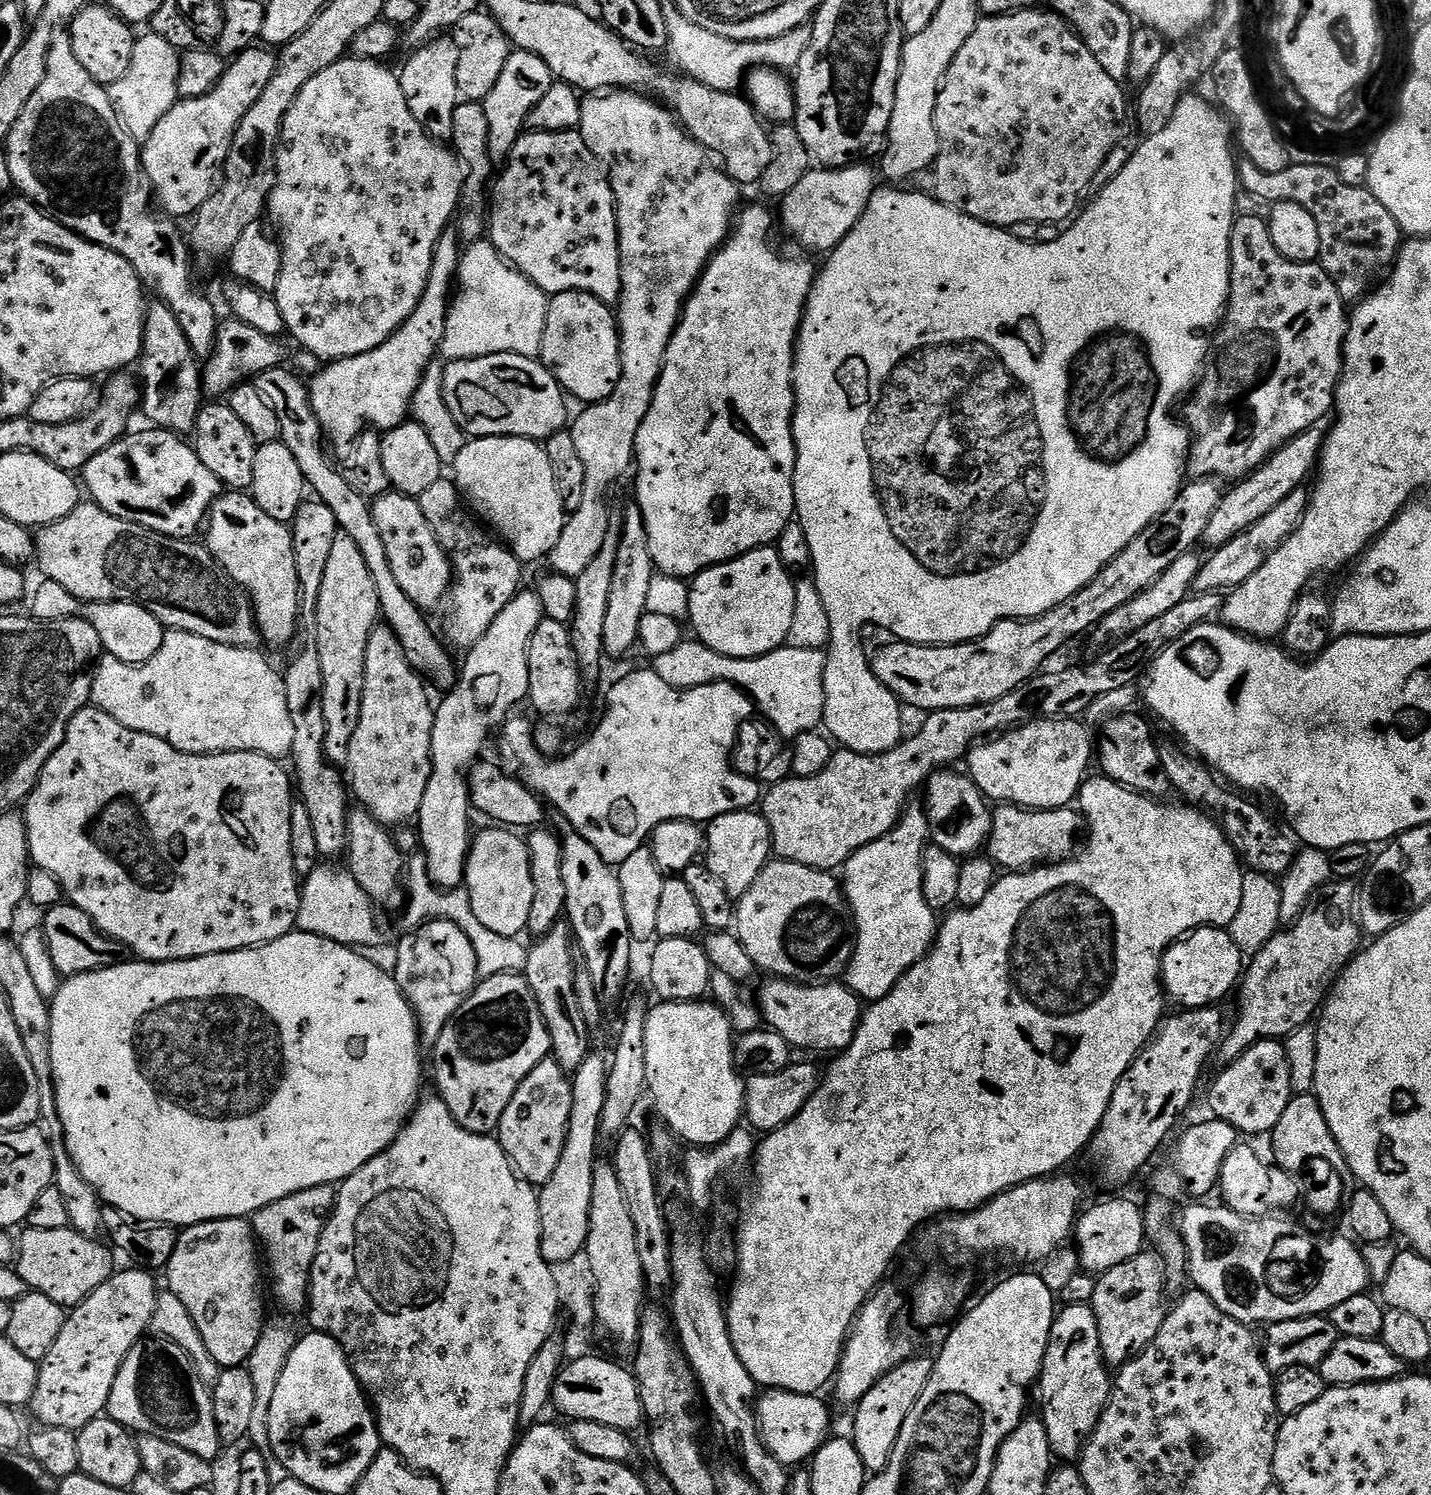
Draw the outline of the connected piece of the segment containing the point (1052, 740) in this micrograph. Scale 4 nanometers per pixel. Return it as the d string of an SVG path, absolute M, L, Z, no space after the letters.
M1076 718L1029 720L1019 728L981 742L966 757L967 775L992 802L1016 804L1019 808L1069 807L1089 775L1088 762L1094 758L1093 737L1088 737L1080 723Z

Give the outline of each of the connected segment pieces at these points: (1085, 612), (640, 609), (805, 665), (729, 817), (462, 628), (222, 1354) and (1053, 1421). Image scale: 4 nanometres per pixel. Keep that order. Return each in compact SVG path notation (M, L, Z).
M1189 479L1181 487L1180 493L1174 498L1174 502L1164 513L1126 550L1122 550L1098 575L1093 578L1078 594L1066 598L1066 602L1058 602L1054 610L1050 610L1041 616L1032 616L1029 620L999 620L996 625L988 631L985 636L977 640L971 640L965 644L907 644L904 640L888 642L877 652L873 651L870 656L870 663L878 682L886 686L886 690L894 693L900 699L901 705L912 708L921 708L921 713L937 712L938 710L954 710L955 708L969 708L975 704L989 704L998 698L1006 698L1010 690L1022 686L1031 676L1037 675L1045 667L1044 664L1055 652L1060 652L1075 636L1083 632L1095 629L1106 618L1106 614L1114 614L1118 606L1126 606L1138 594L1142 594L1154 582L1182 558L1182 554L1193 551L1204 539L1206 526L1210 526L1210 518L1214 518L1214 510L1218 510L1218 502L1222 495L1222 488L1215 479L1206 480Z
M632 502L624 512L624 528L620 541L620 557L616 563L614 586L610 586L610 602L606 605L606 627L602 630L604 655L624 656L633 647L637 647L640 639L640 623L645 612L646 593L650 590L652 577L657 575L656 565L652 563L650 554L650 538L646 534L646 522L640 505Z
M685 638L681 640L678 646L674 646L674 650L669 650L666 654L658 654L655 656L651 663L651 671L656 672L658 678L662 678L662 682L666 682L666 686L674 686L675 688L697 688L703 684L723 684L725 682L736 685L737 688L741 688L742 691L748 693L753 705L758 709L759 715L767 720L769 724L774 725L786 738L795 738L804 732L815 732L821 727L824 718L824 652L821 651L821 649L785 646L765 656L759 656L758 658L730 658L729 656L723 656L714 650L710 650L710 646L701 644L700 641L695 638Z
M759 811L731 812L707 821L706 863L708 869L717 876L718 882L726 888L726 894L739 898L754 886L754 878L762 874L773 855L772 835L766 818Z
M441 478L434 482L434 486L422 490L418 499L422 514L426 514L430 530L434 530L438 542L444 547L454 573L452 586L446 597L448 621L444 624L443 635L453 649L467 650L479 642L486 630L490 630L490 622L494 622L494 618L498 618L498 614L502 614L502 610L506 610L516 593L521 591L522 561L495 535L487 536L483 532L485 529L462 503L462 497L451 479Z
M241 1218L191 1224L176 1237L166 1275L167 1291L178 1294L182 1306L190 1310L190 1318L194 1318L194 1326L198 1326L198 1334L202 1334L210 1358L214 1358L221 1369L247 1365L266 1325L266 1288L260 1285L262 1256L251 1223Z
M1065 1304L1057 1311L1050 1330L1050 1342L1046 1346L1046 1354L1042 1362L1039 1388L1040 1408L1044 1411L1042 1419L1050 1438L1053 1457L1060 1462L1079 1461L1080 1451L1090 1438L1094 1426L1098 1426L1098 1418L1102 1418L1102 1410L1108 1405L1108 1395L1112 1393L1112 1380L1102 1358L1102 1350L1098 1342L1098 1322L1094 1318L1091 1304Z

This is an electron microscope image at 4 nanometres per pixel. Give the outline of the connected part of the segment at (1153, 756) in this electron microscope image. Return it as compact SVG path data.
M1121 714L1103 721L1104 733L1098 736L1098 762L1099 771L1117 784L1137 792L1143 792L1153 798L1168 798L1173 795L1172 783L1166 778L1160 766L1160 750L1157 737L1152 737L1152 728L1136 714Z

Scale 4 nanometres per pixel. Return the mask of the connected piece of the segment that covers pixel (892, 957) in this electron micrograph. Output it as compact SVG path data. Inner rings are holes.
M909 806L894 830L862 846L844 863L842 887L854 925L846 983L861 1001L886 998L906 970L927 956L935 941L938 912L926 902L926 894L922 894L922 862L928 839L927 811Z

